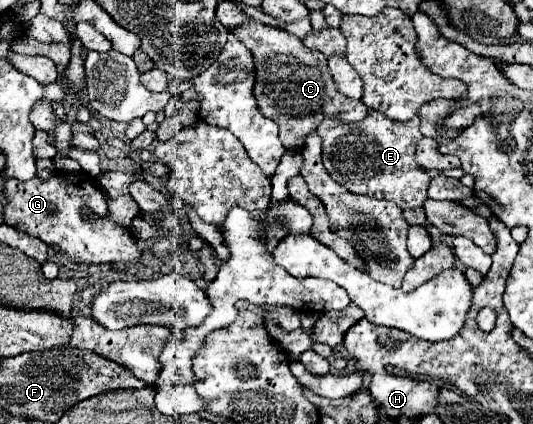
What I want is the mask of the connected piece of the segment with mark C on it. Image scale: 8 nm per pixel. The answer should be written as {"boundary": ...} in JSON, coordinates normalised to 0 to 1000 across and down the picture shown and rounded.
{"boundary":[[[463,47],[441,66],[445,90],[478,132],[478,231],[490,264],[523,297],[523,321],[535,349],[561,354],[576,311],[591,307],[610,278],[636,278],[644,288],[670,288],[689,274],[681,236],[655,236],[632,217],[621,175],[614,170],[614,137],[595,118],[580,118],[565,94],[527,66]]]}

